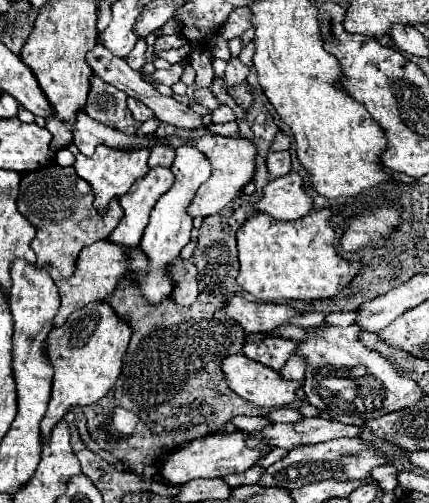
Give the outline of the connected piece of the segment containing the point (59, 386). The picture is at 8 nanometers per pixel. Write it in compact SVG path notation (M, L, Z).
M94 301L78 309L68 317L62 327L50 331L44 345L44 353L54 367L54 379L48 411L40 425L44 441L70 409L92 405L112 389L122 371L122 357L126 353L128 341L130 327L122 319L118 319L114 311L102 301Z

